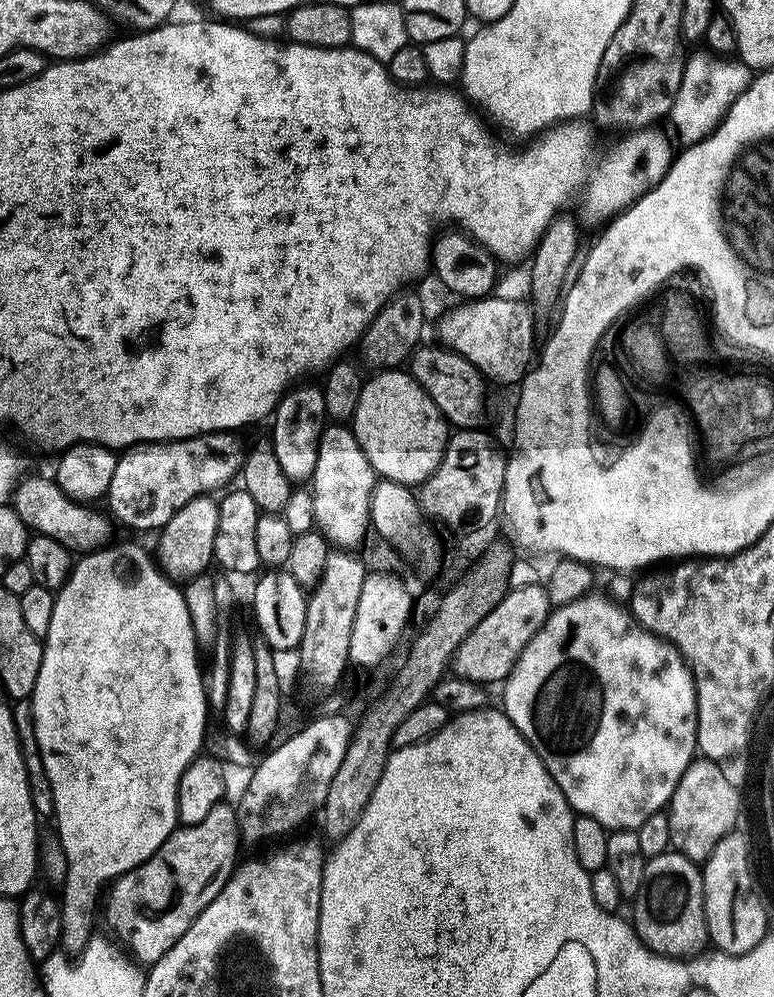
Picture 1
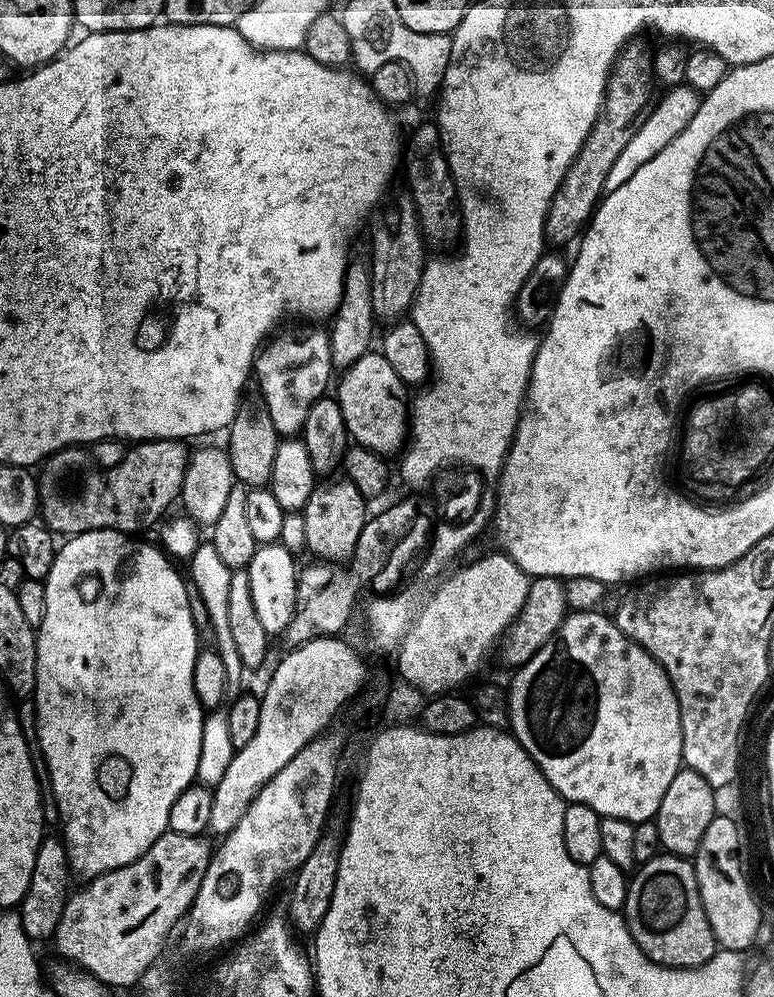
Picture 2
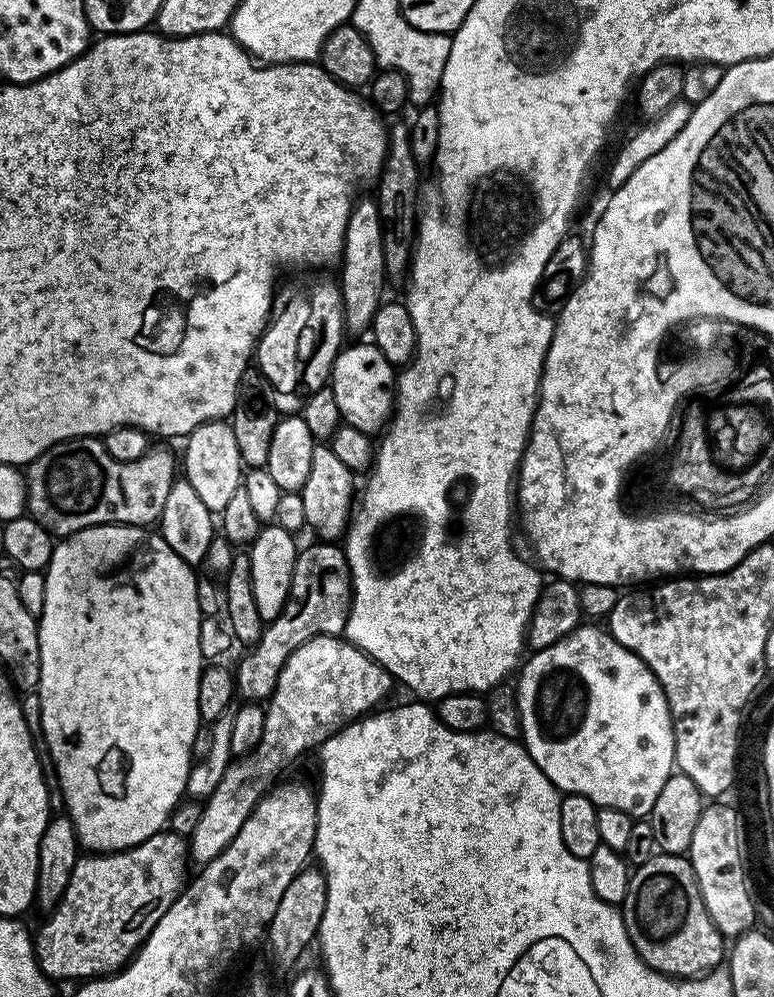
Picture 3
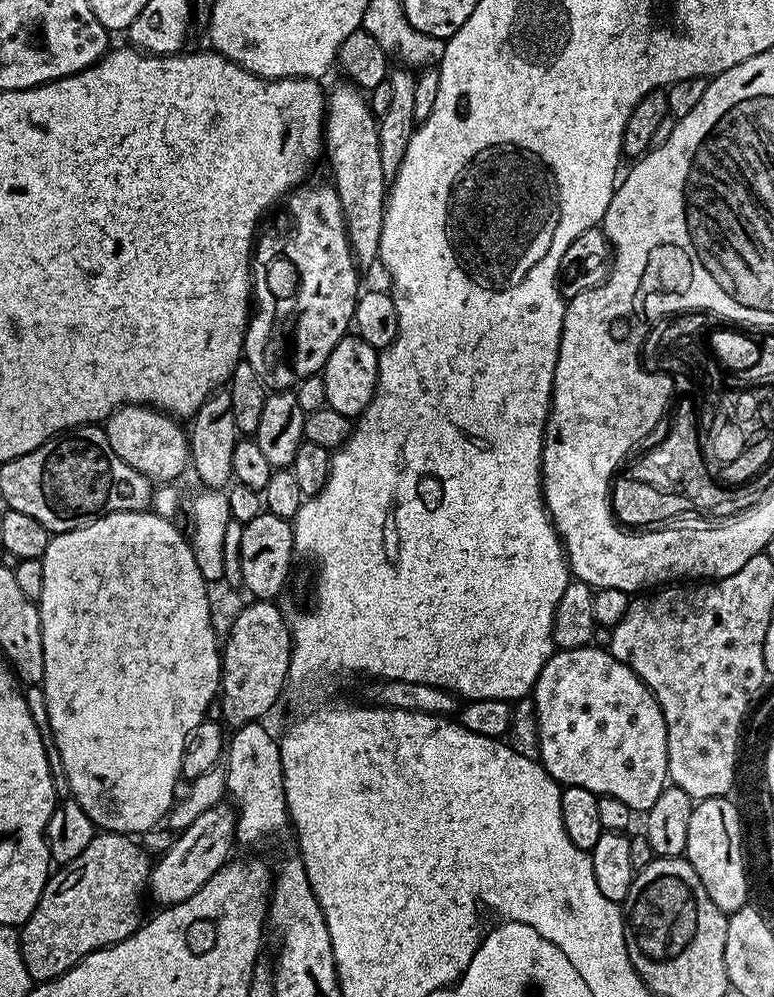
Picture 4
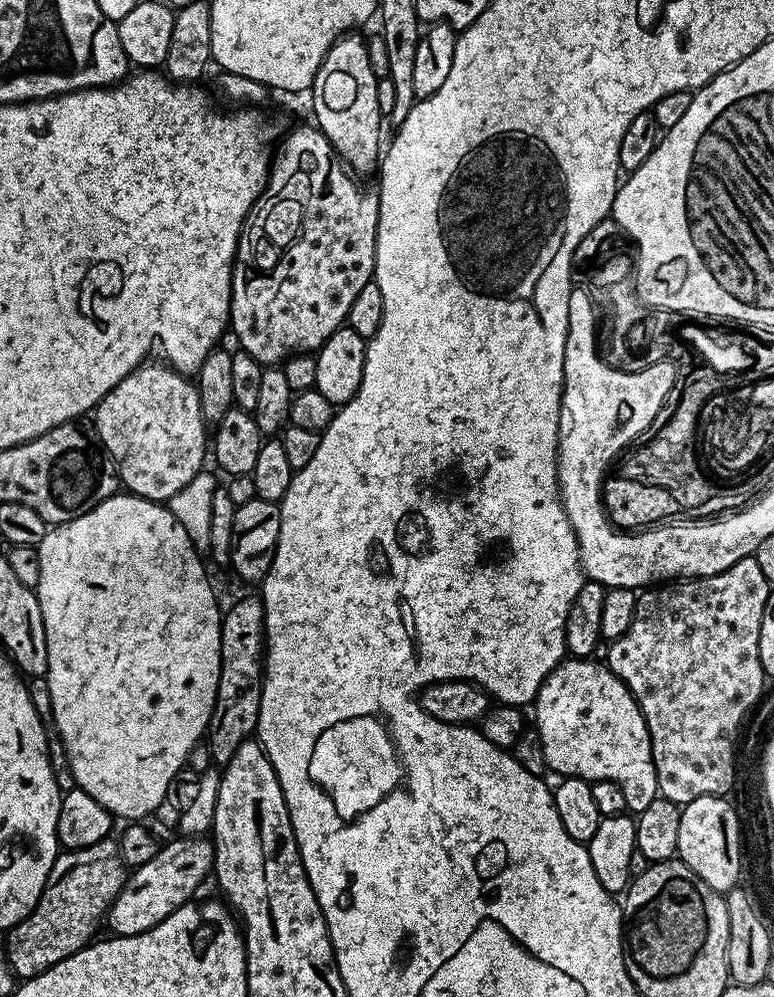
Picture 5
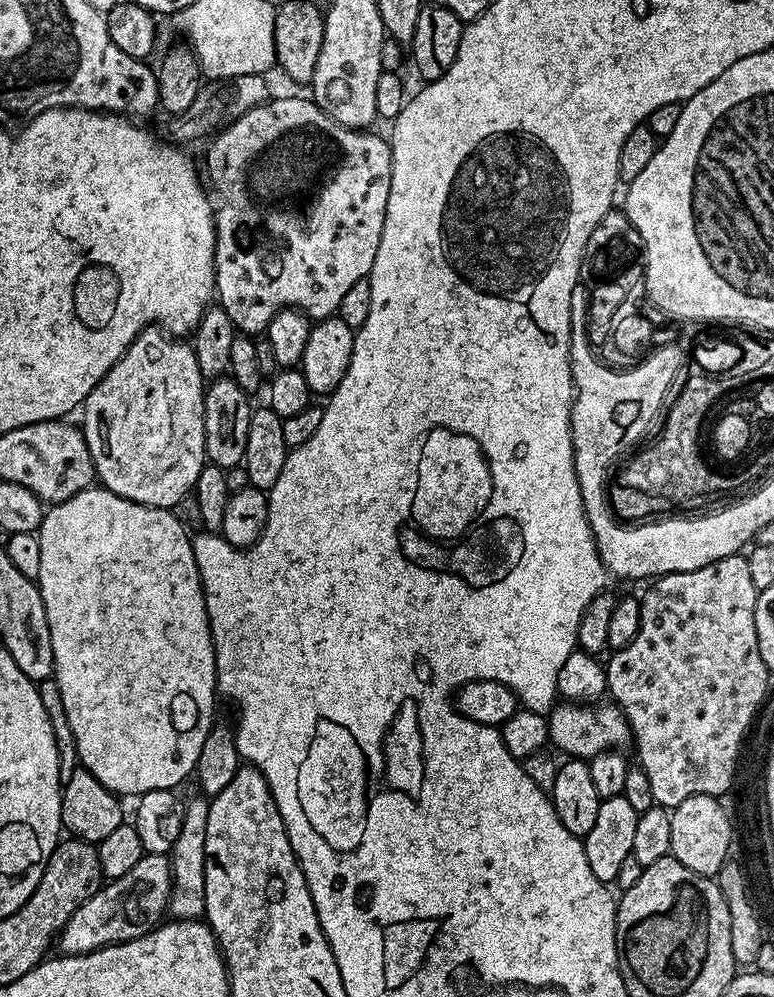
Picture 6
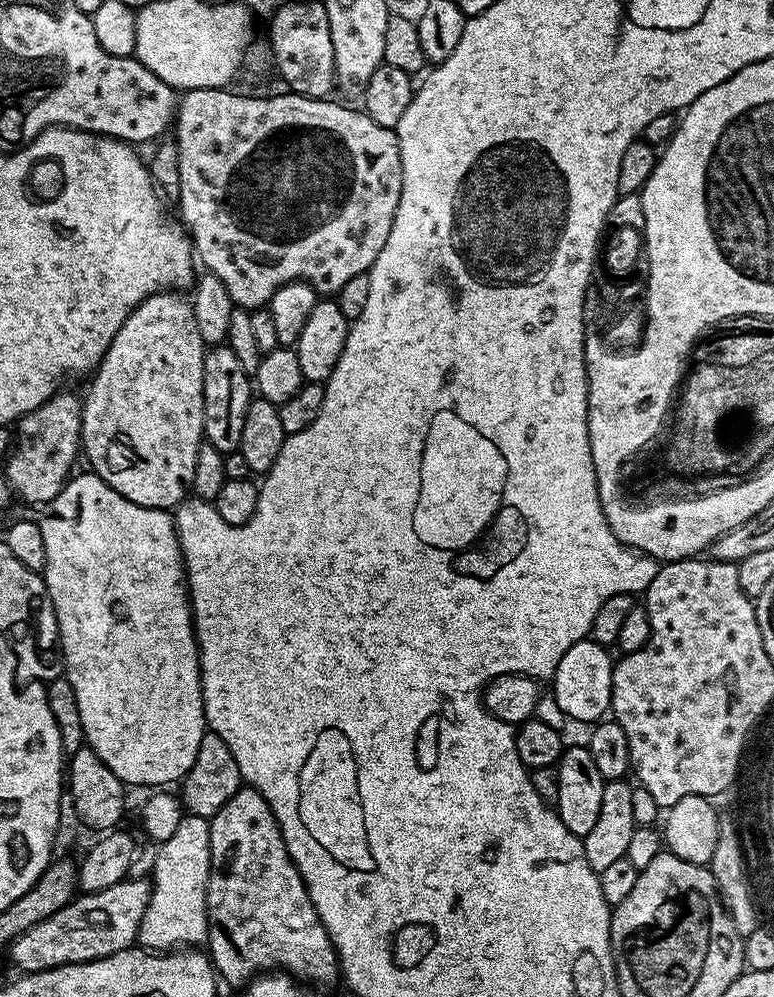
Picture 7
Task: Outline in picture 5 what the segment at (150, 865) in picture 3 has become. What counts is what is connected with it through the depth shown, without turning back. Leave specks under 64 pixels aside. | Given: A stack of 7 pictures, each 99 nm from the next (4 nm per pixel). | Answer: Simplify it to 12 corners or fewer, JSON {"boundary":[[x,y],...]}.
{"boundary":[[115,839],[61,851],[7,929],[29,980],[93,943],[125,879]]}

